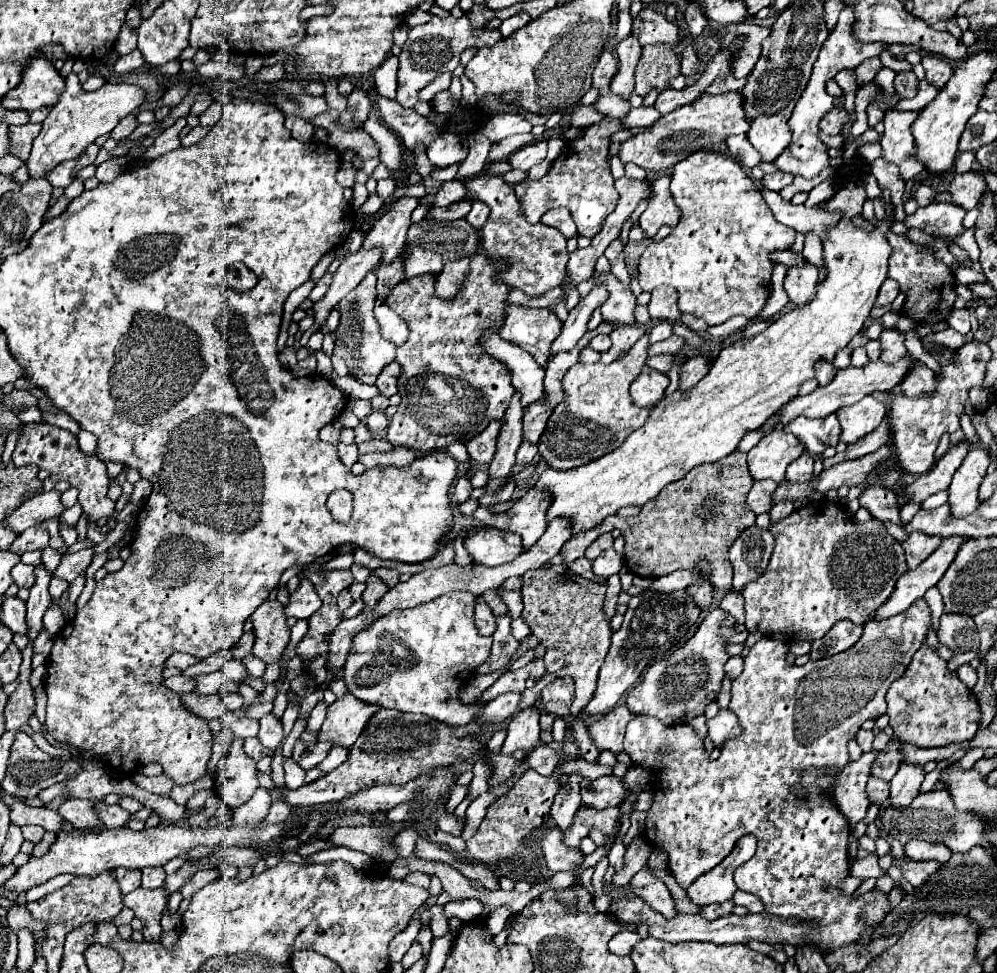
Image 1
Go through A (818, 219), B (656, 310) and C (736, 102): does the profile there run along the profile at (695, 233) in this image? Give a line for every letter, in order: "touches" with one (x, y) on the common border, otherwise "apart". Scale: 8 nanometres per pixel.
A: touches (773, 212)
B: touches (674, 290)
C: touches (692, 154)

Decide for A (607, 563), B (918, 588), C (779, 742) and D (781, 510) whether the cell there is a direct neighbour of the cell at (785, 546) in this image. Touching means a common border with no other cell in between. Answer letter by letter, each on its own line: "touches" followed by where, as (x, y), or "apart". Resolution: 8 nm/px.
A: apart
B: touches (890, 594)
C: touches (770, 637)
D: touches (784, 517)

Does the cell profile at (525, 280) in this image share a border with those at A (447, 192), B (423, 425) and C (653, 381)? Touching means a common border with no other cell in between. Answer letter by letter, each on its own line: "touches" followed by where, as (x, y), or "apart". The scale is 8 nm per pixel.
A: touches (465, 188)
B: touches (499, 282)
C: apart

